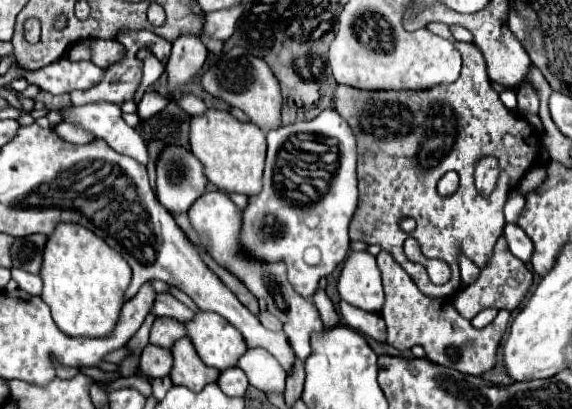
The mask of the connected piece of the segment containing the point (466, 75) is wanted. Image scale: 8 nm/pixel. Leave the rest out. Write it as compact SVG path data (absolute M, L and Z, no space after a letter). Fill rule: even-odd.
M455 42L455 48L463 56L463 70L453 84L439 84L421 92L413 92L413 90L369 92L369 90L359 90L351 86L339 86L335 92L335 110L349 122L349 126L353 128L357 136L357 146L359 146L359 164L357 164L359 204L349 226L349 238L361 240L367 244L377 244L383 250L387 250L403 266L403 270L413 278L419 290L425 296L433 296L433 298L435 296L449 298L459 290L461 286L459 256L461 254L473 260L479 268L487 264L489 256L493 254L493 246L505 226L503 206L505 206L505 196L509 194L507 190L517 186L521 178L525 176L525 172L539 160L539 154L537 154L539 132L527 120L523 120L517 112L511 112L499 100L497 90L493 90L491 80L487 78L485 60L479 48L469 42ZM481 156L495 156L501 168L501 180L489 198L481 196L473 184L473 168L477 160L481 160ZM449 170L455 170L459 174L461 186L453 196L443 198L439 196L435 186L439 178ZM403 218L413 218L417 222L417 228L413 232L403 232L401 230ZM409 236L417 238L421 252L427 258L441 258L451 266L451 278L447 284L435 286L429 280L425 266L407 260L403 252L403 242Z

